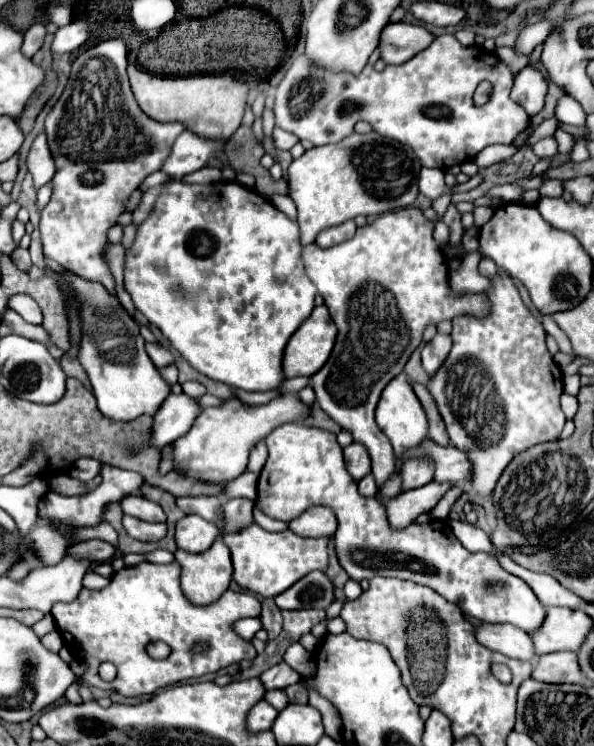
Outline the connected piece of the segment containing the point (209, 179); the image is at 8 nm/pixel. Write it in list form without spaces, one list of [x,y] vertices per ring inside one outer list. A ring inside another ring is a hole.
[[[205,167],[195,173],[186,175],[184,181],[190,184],[218,183],[222,181],[222,174],[217,167]]]

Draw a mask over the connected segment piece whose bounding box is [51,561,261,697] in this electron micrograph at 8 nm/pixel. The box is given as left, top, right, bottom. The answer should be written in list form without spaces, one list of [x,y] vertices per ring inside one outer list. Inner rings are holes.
[[[145,561],[117,571],[107,589],[83,589],[75,601],[67,605],[55,605],[51,615],[55,617],[65,645],[67,637],[71,637],[71,651],[89,665],[83,675],[83,683],[101,689],[115,689],[127,697],[139,697],[151,695],[161,687],[185,679],[215,673],[243,659],[255,659],[255,647],[241,639],[231,625],[239,619],[259,617],[261,603],[257,597],[229,589],[211,605],[195,605],[183,595],[179,575],[181,565],[177,561],[169,565]],[[151,641],[165,641],[171,647],[171,655],[163,661],[151,659],[145,651],[147,643]],[[197,643],[207,643],[209,649],[195,653],[193,647]],[[105,661],[117,667],[117,677],[113,683],[103,681],[97,673],[99,665]]]

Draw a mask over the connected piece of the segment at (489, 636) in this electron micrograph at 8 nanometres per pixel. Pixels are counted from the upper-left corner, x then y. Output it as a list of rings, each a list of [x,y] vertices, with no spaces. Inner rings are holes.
[[[481,623],[481,627],[477,627],[477,641],[487,649],[499,651],[507,657],[529,661],[529,663],[537,661],[531,637],[521,629],[515,629],[513,625]]]

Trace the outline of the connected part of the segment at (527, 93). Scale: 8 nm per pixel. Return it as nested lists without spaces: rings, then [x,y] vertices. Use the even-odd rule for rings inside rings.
[[[525,67],[515,79],[511,99],[521,105],[527,115],[537,115],[545,105],[545,95],[547,81],[543,79],[543,75],[533,67]]]

